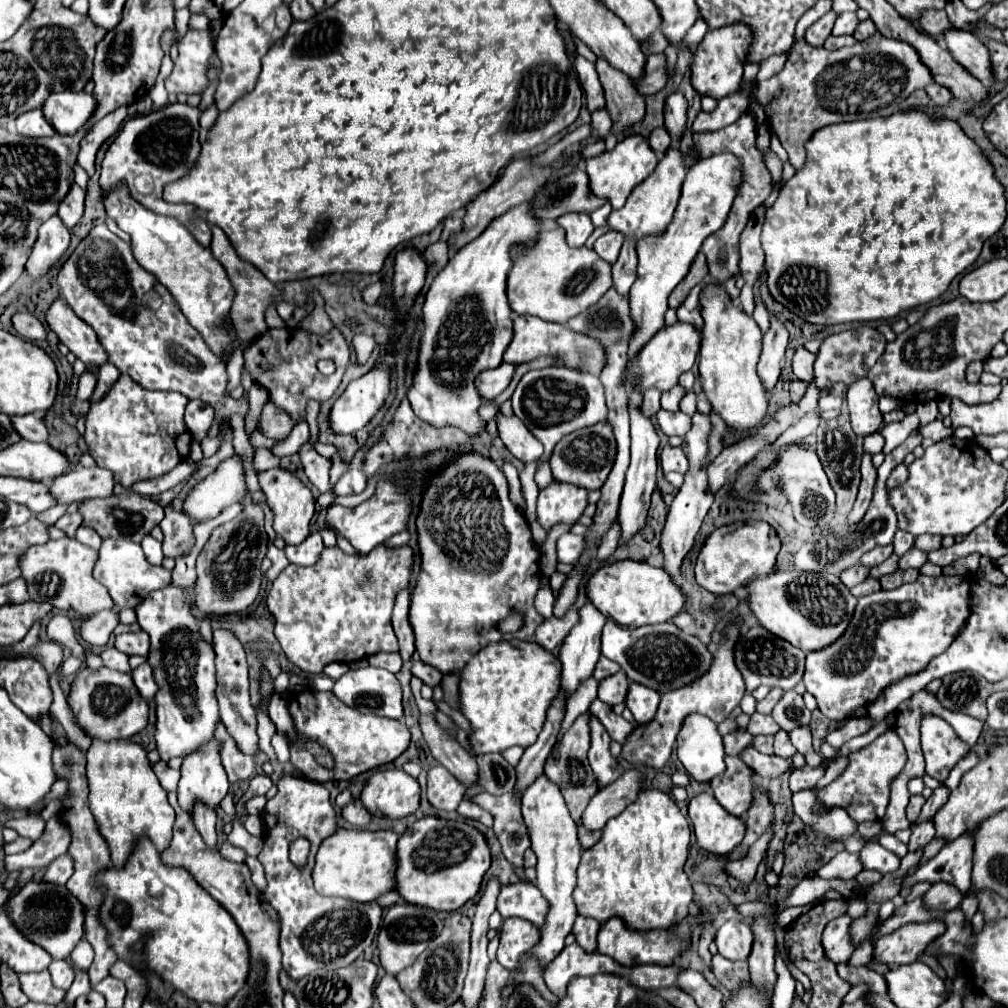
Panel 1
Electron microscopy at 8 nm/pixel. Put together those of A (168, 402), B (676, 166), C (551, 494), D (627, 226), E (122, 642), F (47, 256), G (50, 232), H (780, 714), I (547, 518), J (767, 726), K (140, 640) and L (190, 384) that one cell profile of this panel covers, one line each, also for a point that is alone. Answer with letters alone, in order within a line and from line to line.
A
B D
C I
E K
F G
H
J
L

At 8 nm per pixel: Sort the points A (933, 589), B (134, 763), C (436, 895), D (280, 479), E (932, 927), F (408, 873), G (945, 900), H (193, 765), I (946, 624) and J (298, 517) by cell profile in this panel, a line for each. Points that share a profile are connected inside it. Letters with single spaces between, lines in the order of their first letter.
A I
B
C F
D J
E
G
H

